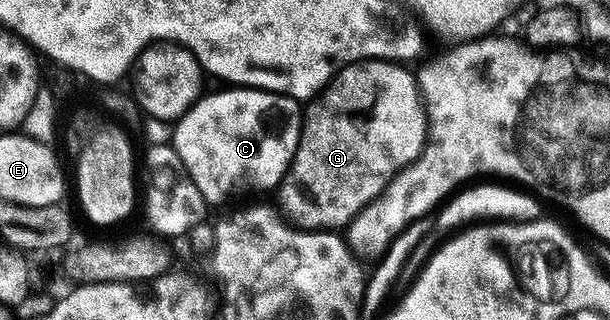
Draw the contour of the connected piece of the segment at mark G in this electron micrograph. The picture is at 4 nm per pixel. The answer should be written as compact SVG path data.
M383 59L360 60L354 64L349 64L346 68L340 68L333 75L332 80L321 89L320 93L304 105L299 146L295 150L295 158L291 162L291 166L285 172L285 177L281 179L281 183L275 192L278 200L276 203L288 223L302 230L344 229L392 182L396 172L400 172L415 158L419 158L419 154L424 150L425 142L429 135L429 124L425 121L425 103L421 100L421 92L417 88L417 77L412 71L408 72L405 68L408 67L392 60Z

